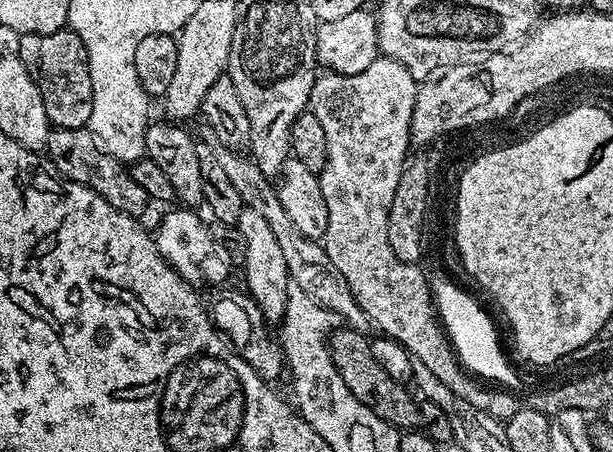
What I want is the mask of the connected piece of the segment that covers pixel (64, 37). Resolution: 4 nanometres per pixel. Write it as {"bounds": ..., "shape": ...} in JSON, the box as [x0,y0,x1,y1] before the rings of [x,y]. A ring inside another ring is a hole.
{"bounds":[19,27,94,128],"shape":[[[67,27],[54,34],[26,34],[21,38],[19,57],[30,70],[42,94],[46,118],[53,128],[87,128],[90,110],[94,110],[94,90],[82,38]]]}

